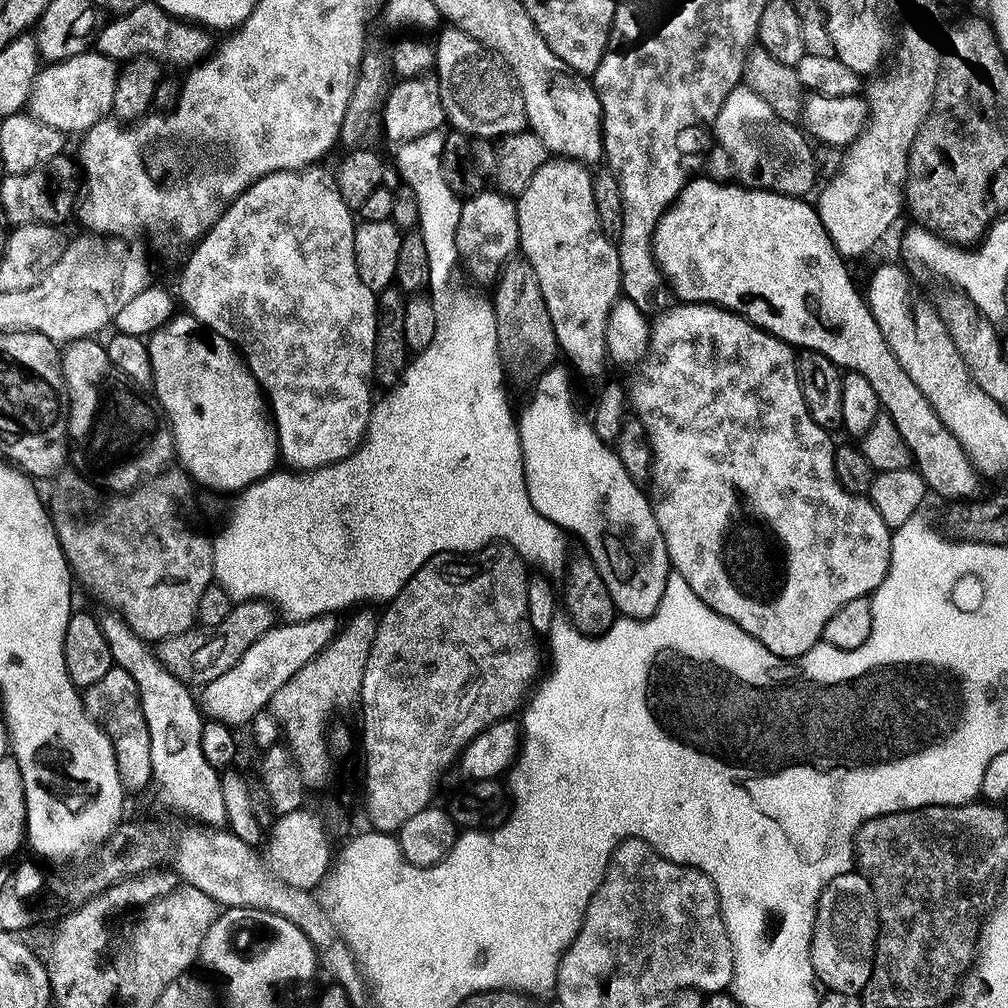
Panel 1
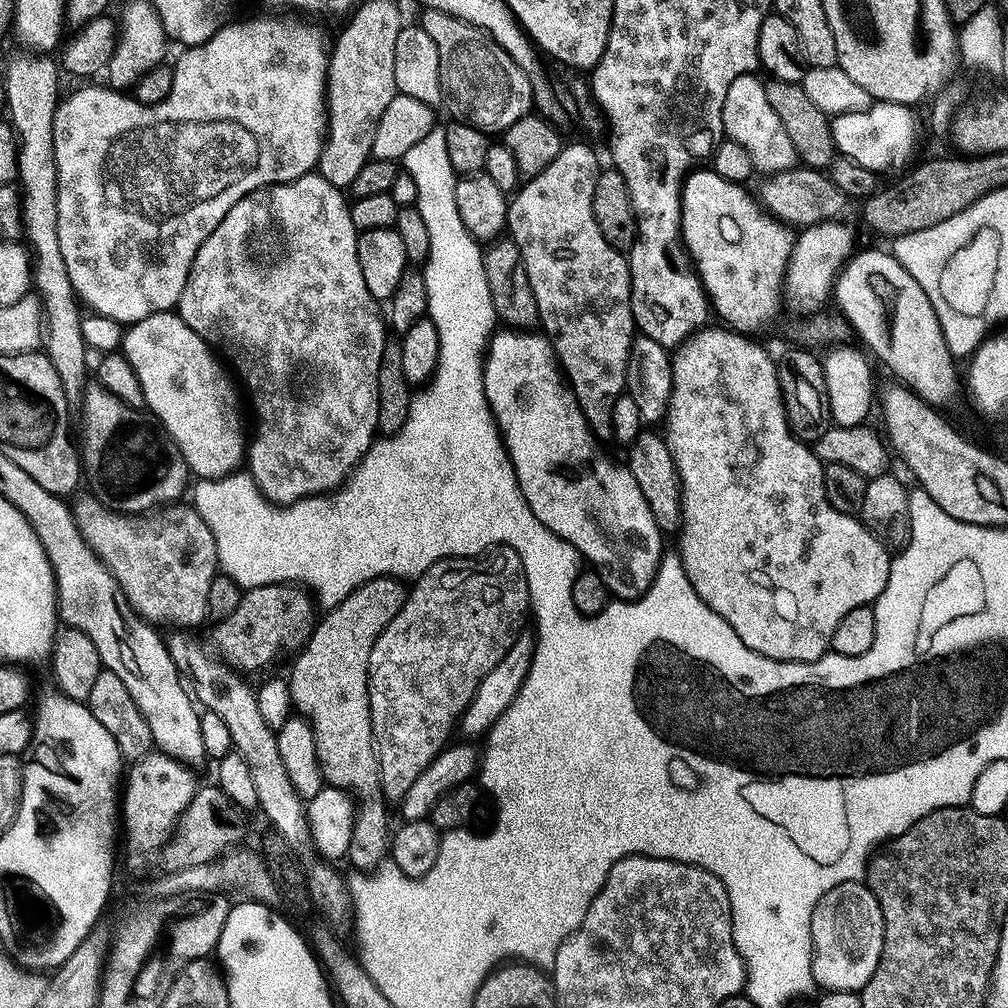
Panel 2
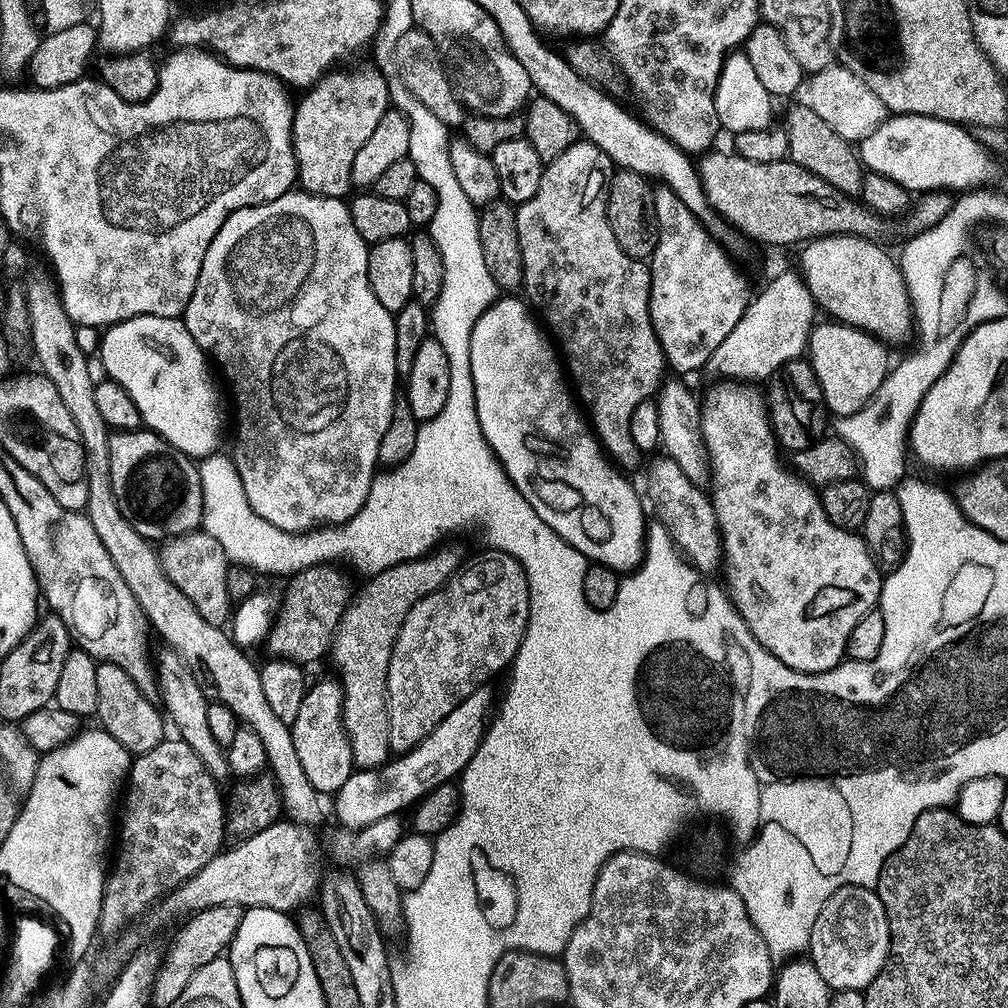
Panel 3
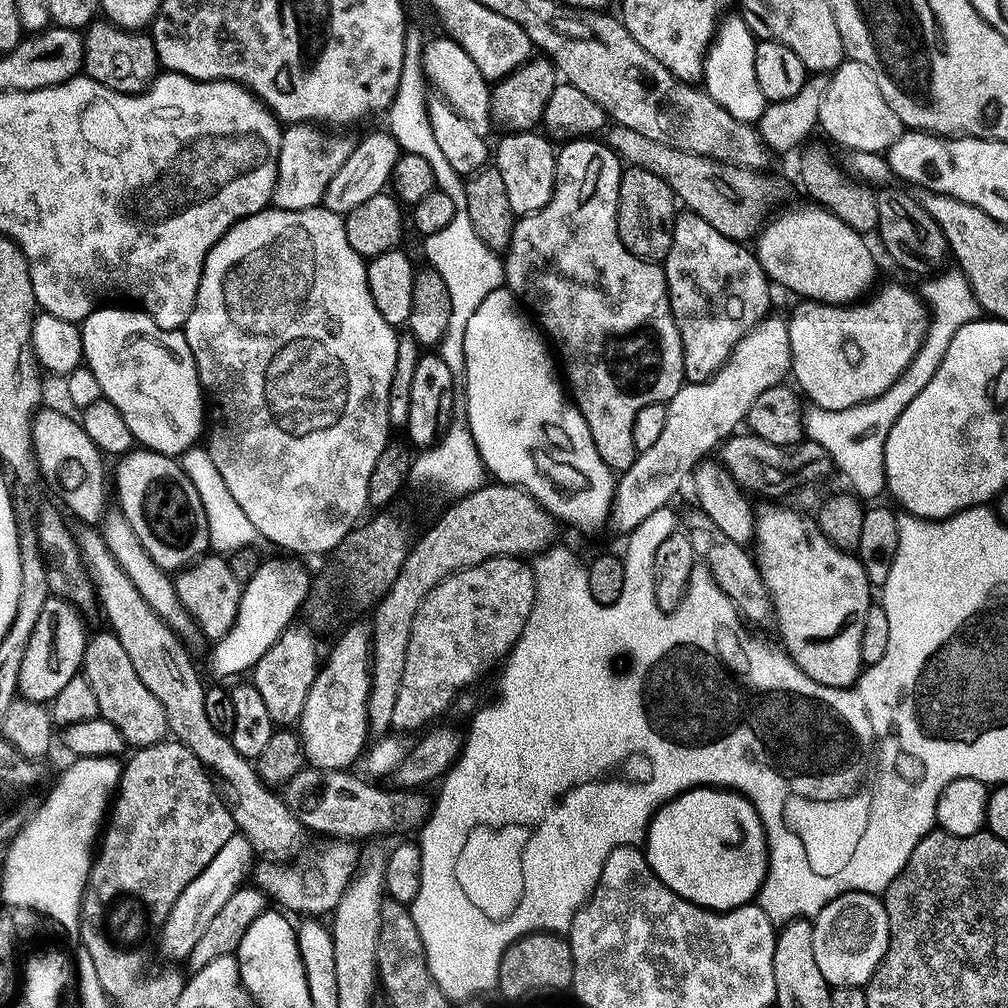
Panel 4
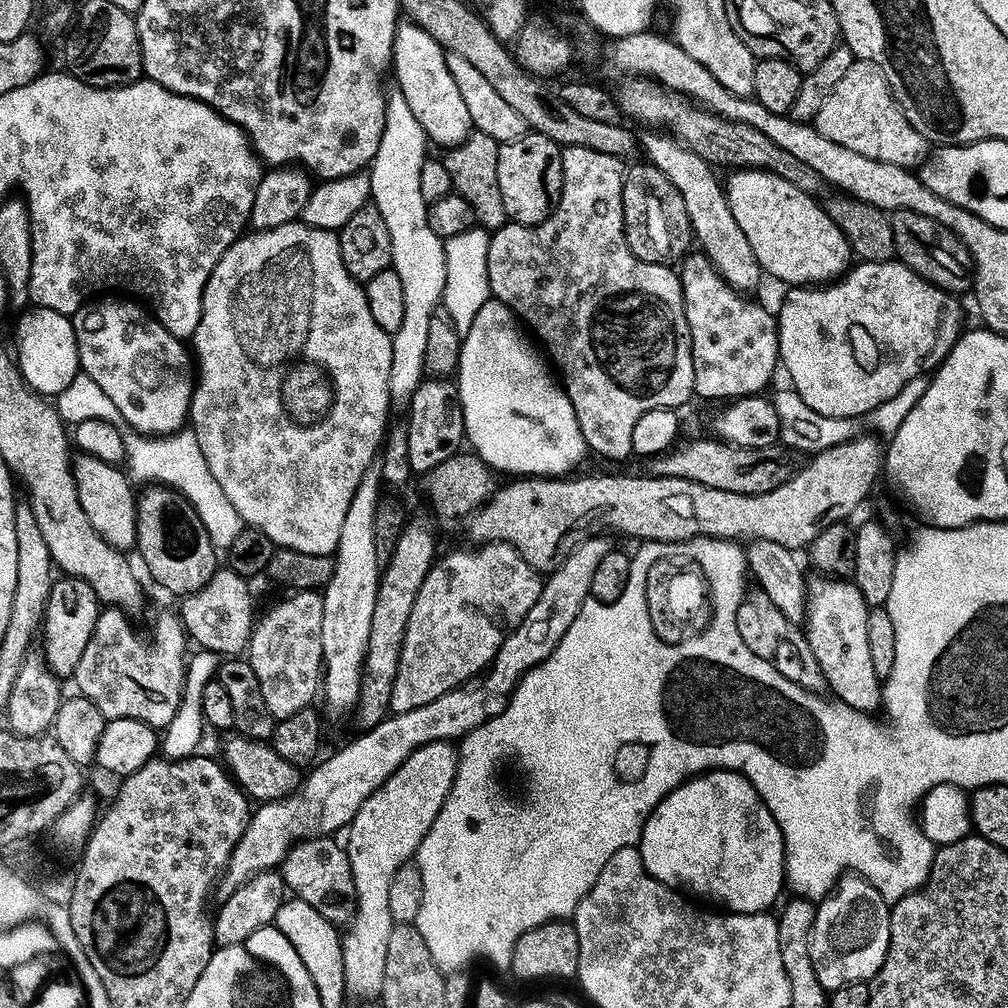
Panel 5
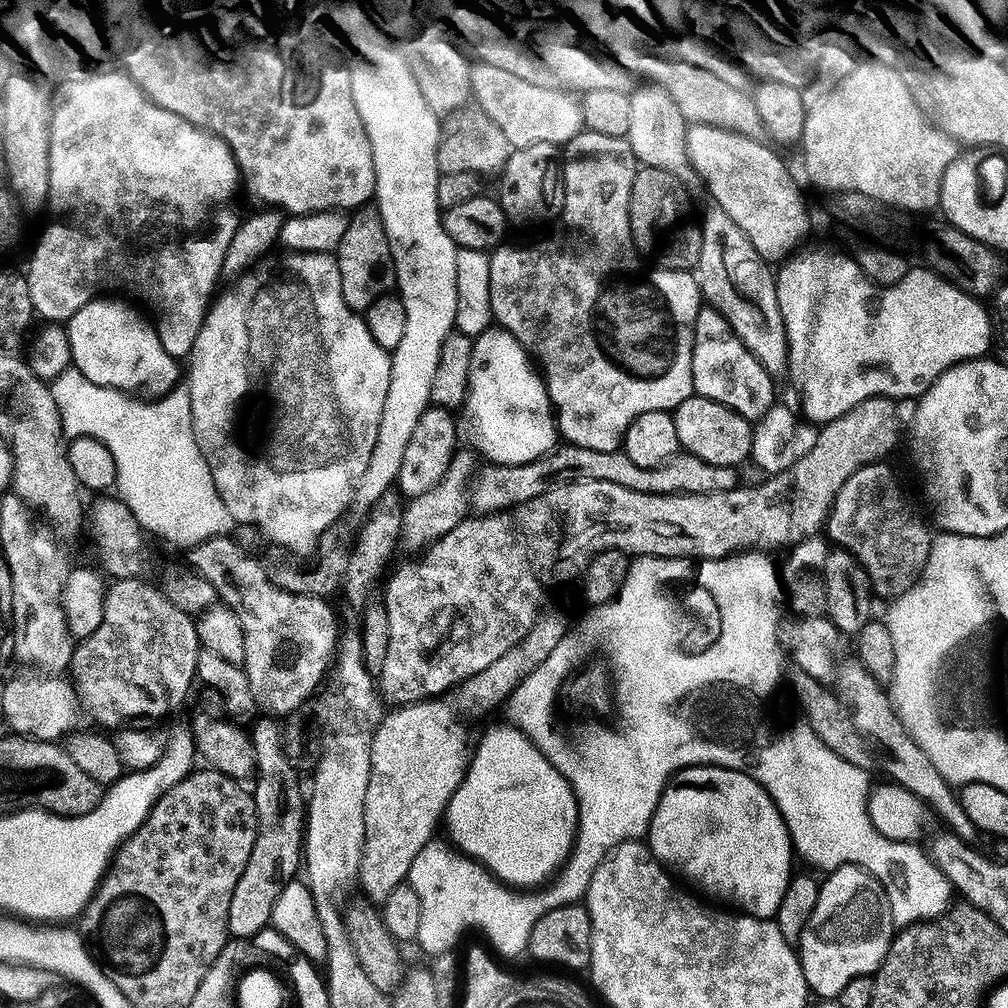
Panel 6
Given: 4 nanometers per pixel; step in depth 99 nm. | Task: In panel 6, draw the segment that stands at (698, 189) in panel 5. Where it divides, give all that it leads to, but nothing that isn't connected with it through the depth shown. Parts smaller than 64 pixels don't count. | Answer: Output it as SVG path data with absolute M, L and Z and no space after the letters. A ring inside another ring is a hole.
M644 82L641 88L631 89L630 126L627 141L637 161L645 168L656 168L659 172L668 172L674 178L689 175L688 155L684 153L684 134L686 122L682 114L678 114L678 106L674 106L670 94L658 85ZM714 202L709 203L698 221L701 238L701 250L694 275L700 295L706 301L707 307L714 309L728 325L738 334L738 338L762 362L762 366L774 378L780 378L783 372L789 371L788 339L782 322L782 314L778 306L776 293L776 278L769 261L760 257L758 250L742 234L738 222L726 214Z

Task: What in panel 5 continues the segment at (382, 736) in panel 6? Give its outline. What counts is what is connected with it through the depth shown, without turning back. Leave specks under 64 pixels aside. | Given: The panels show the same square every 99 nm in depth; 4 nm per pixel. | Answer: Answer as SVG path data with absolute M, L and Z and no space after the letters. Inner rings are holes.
M439 740L424 744L411 752L406 762L378 786L372 794L365 798L357 810L352 823L346 829L348 844L346 851L350 858L350 870L354 874L354 890L356 891L356 913L342 932L342 966L346 966L346 990L353 997L379 997L382 990L382 978L386 975L386 946L390 943L389 891L394 873L409 863L420 848L422 838L430 830L434 818L438 818L438 810L442 810L442 802L446 802L446 794L450 794L450 786L456 777L456 761L458 752L449 741Z

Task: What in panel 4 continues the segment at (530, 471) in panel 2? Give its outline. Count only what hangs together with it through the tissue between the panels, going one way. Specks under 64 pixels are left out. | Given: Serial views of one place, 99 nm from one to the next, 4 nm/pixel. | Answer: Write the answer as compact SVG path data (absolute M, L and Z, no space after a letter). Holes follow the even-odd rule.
M501 286L490 290L490 294L486 294L486 298L482 298L482 306L478 306L478 310L474 310L474 314L470 314L470 322L462 325L462 332L464 332L462 396L463 399L464 396L468 399L466 423L472 432L476 448L480 451L480 457L482 458L485 469L491 475L493 472L496 475L493 477L499 483L514 484L516 487L524 489L525 492L529 492L557 521L563 522L565 520L566 523L573 524L574 527L581 528L584 532L596 532L603 524L607 525L609 523L612 515L612 501L616 494L617 477L614 475L612 469L606 466L606 462L602 462L602 454L598 454L598 446L594 446L594 438L590 434L590 426L586 426L586 418L570 399L565 385L561 381L561 385L556 381L555 372L558 372L558 364L554 359L553 353L550 351L549 345L542 339L541 329L531 319L528 321L516 307L518 307L518 301L516 295L512 293L511 287Z

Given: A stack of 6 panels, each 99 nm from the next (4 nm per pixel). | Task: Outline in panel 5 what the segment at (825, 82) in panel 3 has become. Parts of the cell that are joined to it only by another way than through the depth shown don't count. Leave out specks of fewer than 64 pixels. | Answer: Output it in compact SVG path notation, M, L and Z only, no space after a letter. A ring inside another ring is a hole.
M853 59L842 82L834 86L834 94L830 94L822 110L818 110L814 127L830 138L830 142L878 162L890 162L911 169L919 165L925 155L926 141L920 137L918 130L914 130L914 126L910 126L906 114L893 98L882 70L878 70L874 62Z

